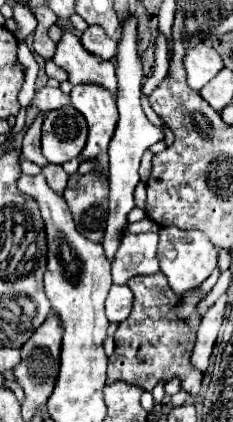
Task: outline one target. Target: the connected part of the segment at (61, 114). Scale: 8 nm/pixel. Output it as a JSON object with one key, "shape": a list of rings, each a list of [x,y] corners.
{"shape":[[[64,106],[46,112],[42,124],[42,154],[52,164],[64,164],[84,150],[88,138],[88,126],[84,116],[72,108]]]}

